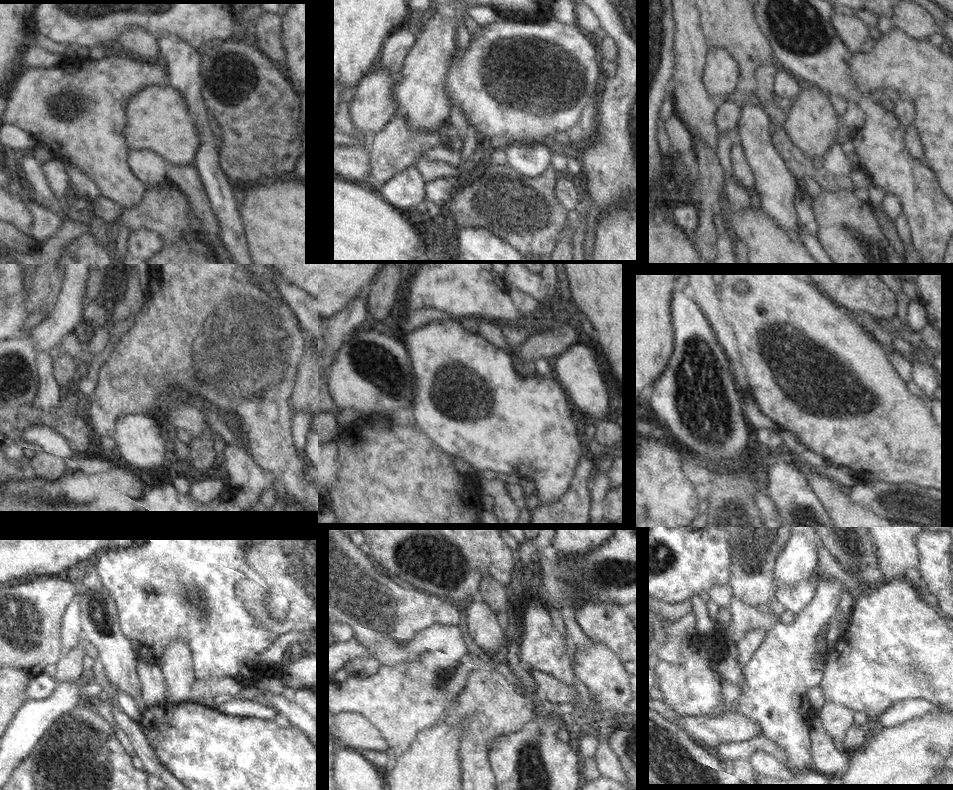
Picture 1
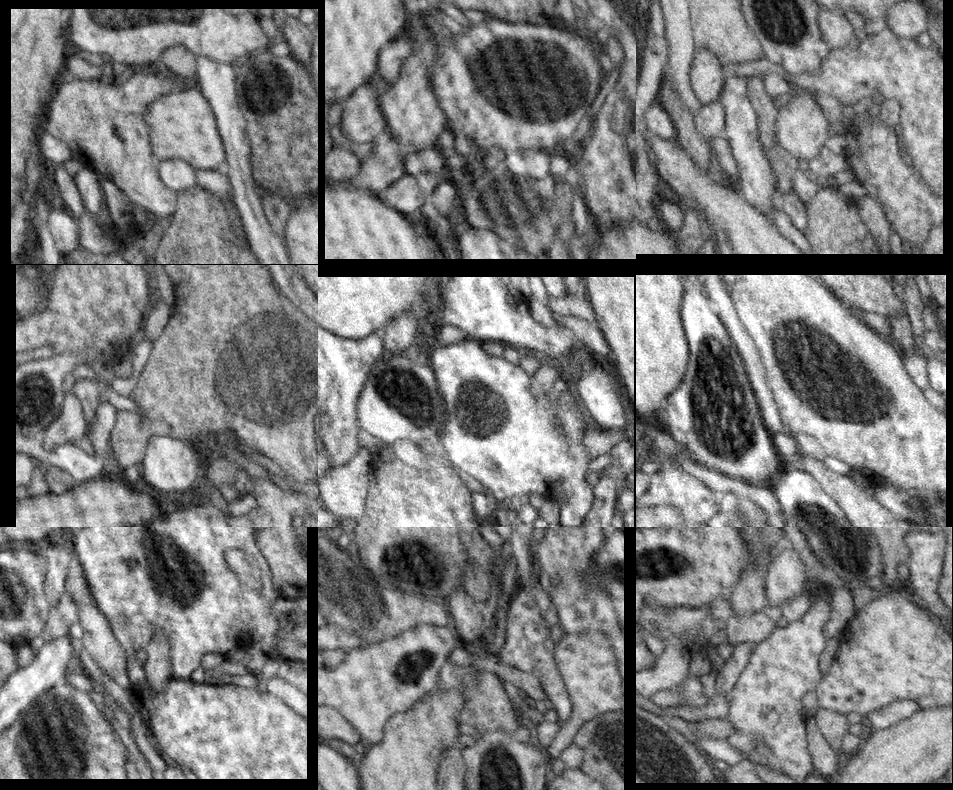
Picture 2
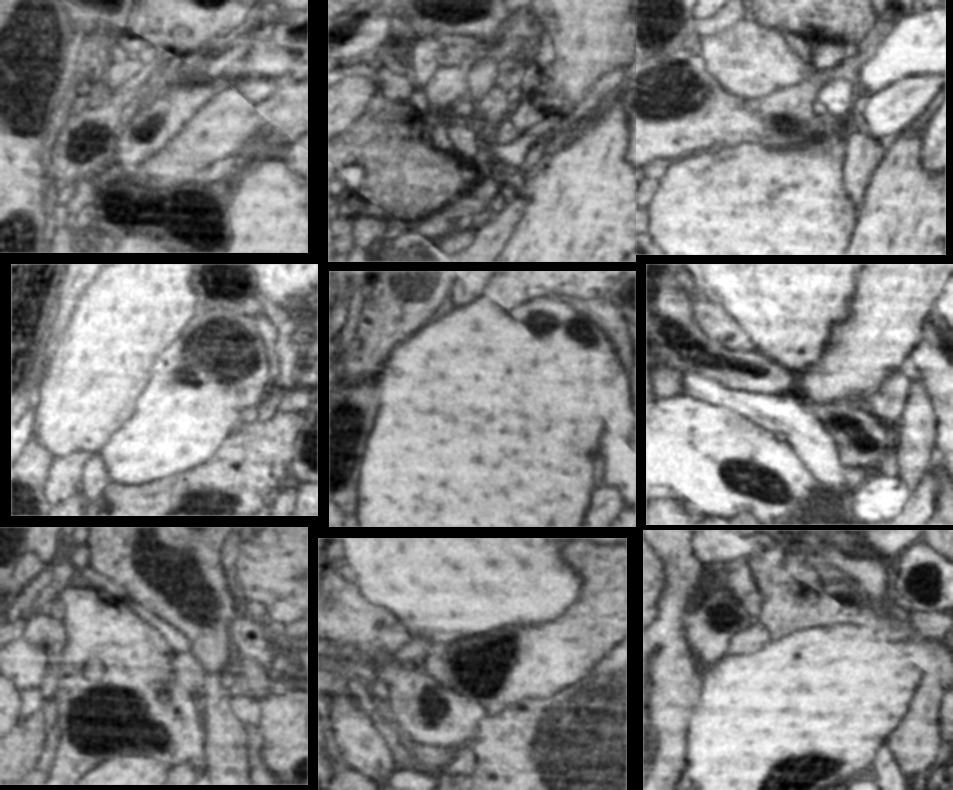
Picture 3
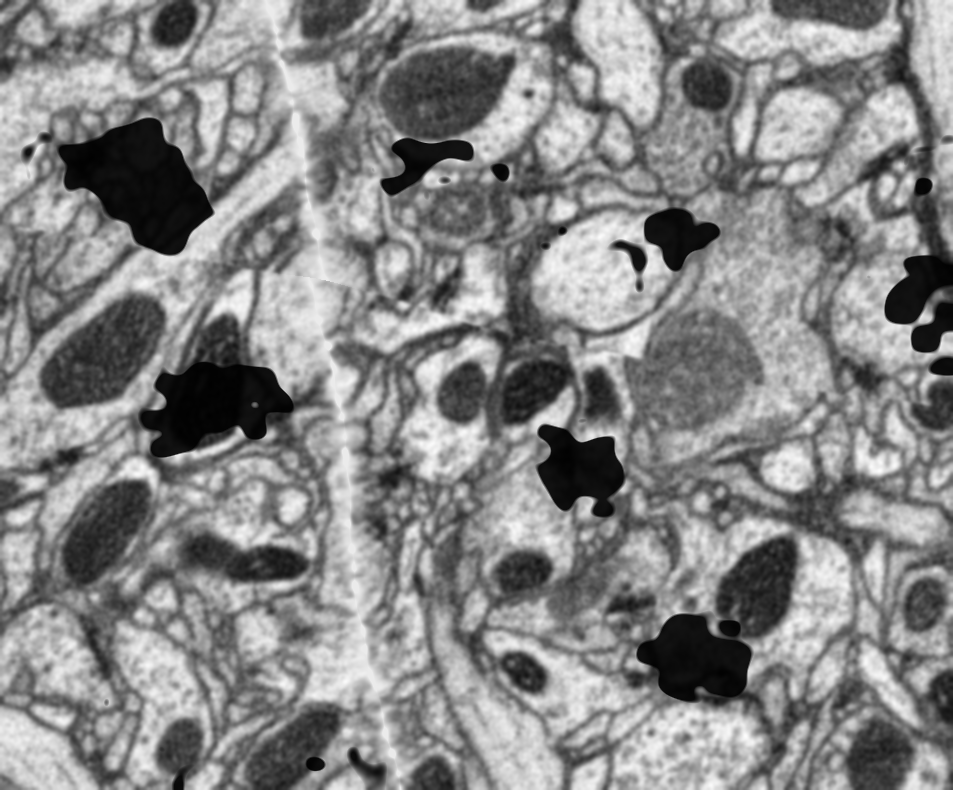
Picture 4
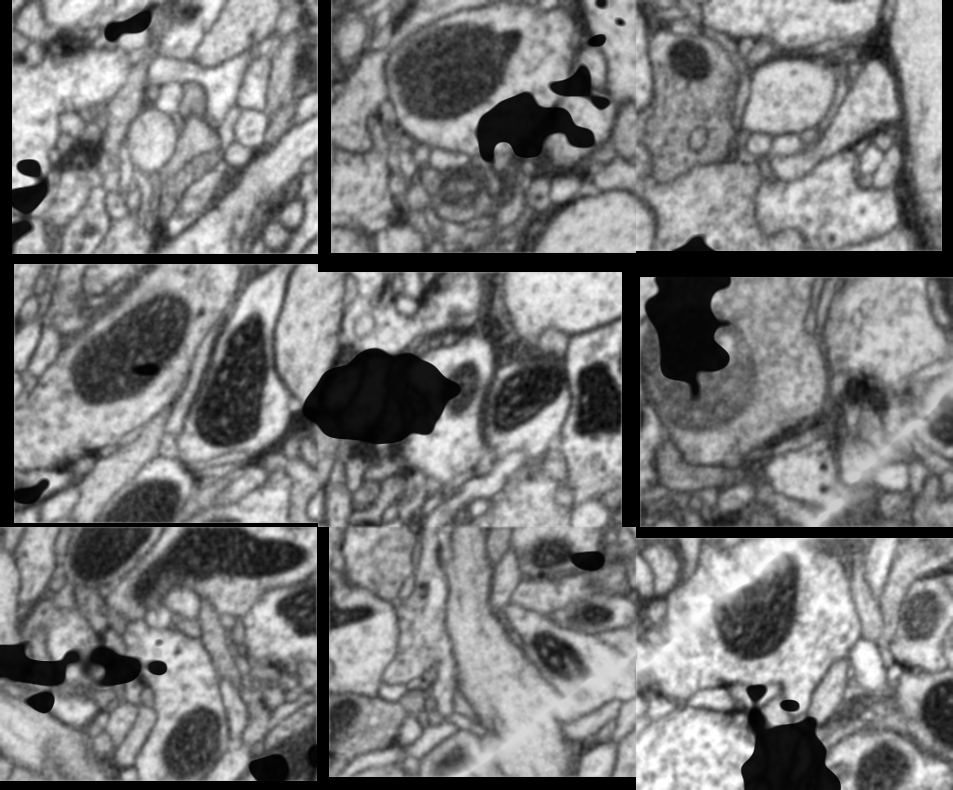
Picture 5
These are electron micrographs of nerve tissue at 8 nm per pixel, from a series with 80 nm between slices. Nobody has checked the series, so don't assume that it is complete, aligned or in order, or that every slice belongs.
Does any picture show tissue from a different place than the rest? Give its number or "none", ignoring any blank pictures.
3

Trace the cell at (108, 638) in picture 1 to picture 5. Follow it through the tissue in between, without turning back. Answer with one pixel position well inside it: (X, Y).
(830, 689)

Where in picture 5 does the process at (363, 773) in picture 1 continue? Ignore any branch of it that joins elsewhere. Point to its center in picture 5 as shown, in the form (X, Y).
(594, 768)

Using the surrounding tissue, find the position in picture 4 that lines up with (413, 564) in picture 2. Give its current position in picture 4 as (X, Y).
(520, 567)

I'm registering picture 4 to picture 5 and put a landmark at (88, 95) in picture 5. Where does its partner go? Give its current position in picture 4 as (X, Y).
(80, 106)

